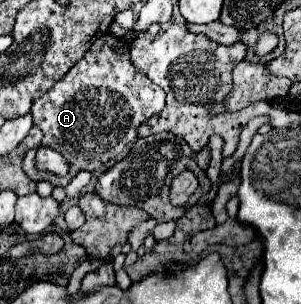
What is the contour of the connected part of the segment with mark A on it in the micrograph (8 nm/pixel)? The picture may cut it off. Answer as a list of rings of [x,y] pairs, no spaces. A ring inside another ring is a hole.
[[[103,34],[43,98],[33,102],[33,122],[43,130],[41,146],[61,152],[71,164],[71,172],[65,178],[37,172],[35,150],[29,150],[23,156],[23,172],[33,182],[47,180],[51,182],[51,186],[65,188],[77,176],[77,172],[95,172],[99,166],[117,158],[121,150],[137,138],[137,128],[143,120],[163,110],[165,92],[149,78],[131,68],[129,54],[121,56],[113,50],[119,46],[121,44],[117,38],[113,38],[111,34]],[[107,106],[111,110],[107,110]]]

